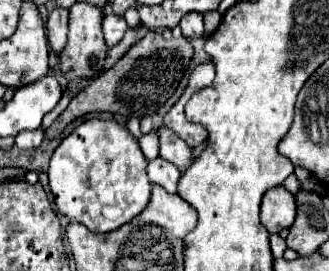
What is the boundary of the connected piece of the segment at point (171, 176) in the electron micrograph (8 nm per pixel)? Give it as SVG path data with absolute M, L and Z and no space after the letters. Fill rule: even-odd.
M155 158L149 162L147 166L147 176L153 184L163 186L169 194L175 194L177 190L177 180L181 176L181 172L177 170L177 166L171 166L171 162L163 160L163 158Z

